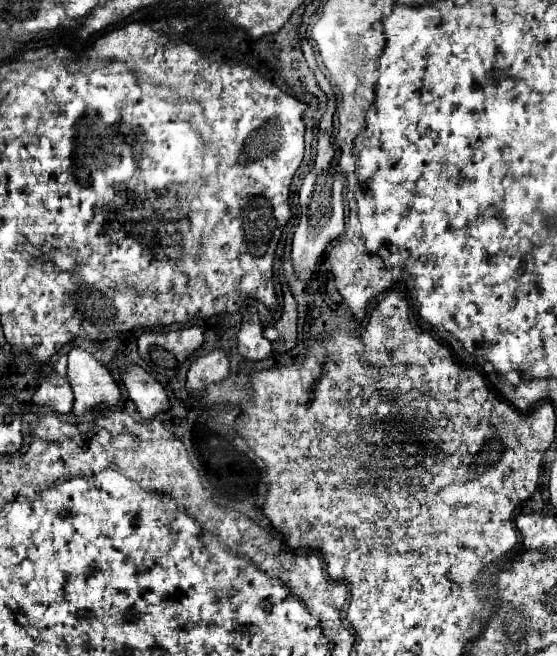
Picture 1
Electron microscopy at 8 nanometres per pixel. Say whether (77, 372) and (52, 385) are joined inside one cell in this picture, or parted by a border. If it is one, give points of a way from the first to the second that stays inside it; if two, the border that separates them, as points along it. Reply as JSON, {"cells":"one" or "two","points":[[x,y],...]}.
{"cells":"two","points":[[68,356],[68,368],[66,371],[66,375],[69,379],[69,384],[71,385],[74,394],[74,404],[72,412]]}

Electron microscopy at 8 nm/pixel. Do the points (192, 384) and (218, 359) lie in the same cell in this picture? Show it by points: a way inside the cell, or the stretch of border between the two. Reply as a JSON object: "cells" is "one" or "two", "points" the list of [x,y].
{"cells":"one","points":[[200,366]]}

